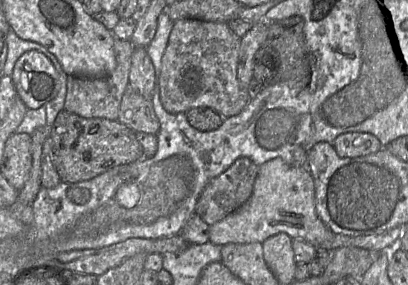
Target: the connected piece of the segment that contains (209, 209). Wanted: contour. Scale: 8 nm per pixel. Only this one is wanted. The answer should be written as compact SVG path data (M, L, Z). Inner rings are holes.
M248 157L238 158L225 172L205 186L196 204L196 214L211 226L238 210L252 195L259 167Z

